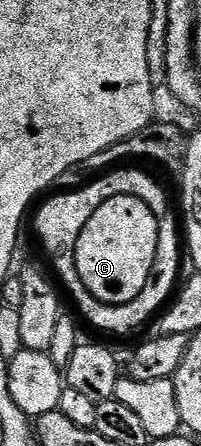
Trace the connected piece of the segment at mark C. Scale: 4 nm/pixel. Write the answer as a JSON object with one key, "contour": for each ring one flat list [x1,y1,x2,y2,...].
{"contour":[[117,195,102,203,94,212,77,240,76,267,81,283,85,283,98,301,125,305,137,299,160,256,159,225,160,218,155,217,153,211,133,195]]}

